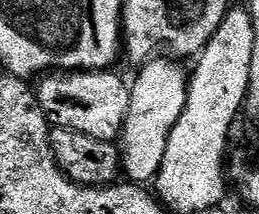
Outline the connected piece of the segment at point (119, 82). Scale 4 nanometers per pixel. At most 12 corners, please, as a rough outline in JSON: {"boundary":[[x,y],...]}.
{"boundary":[[112,69],[36,83],[50,127],[116,143],[129,86]]}

